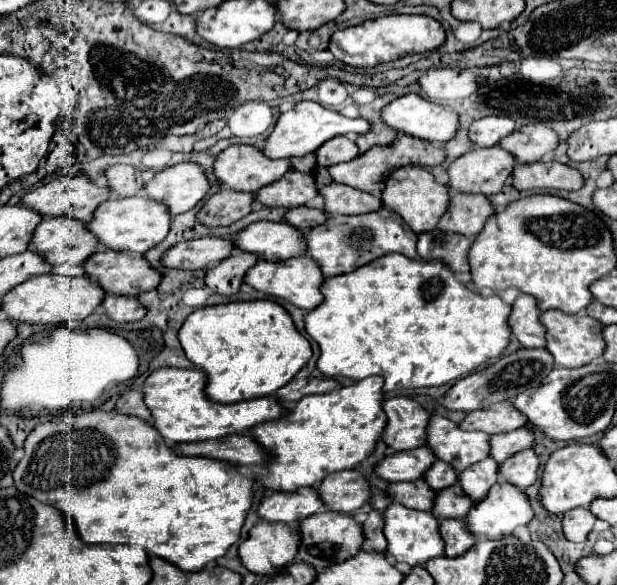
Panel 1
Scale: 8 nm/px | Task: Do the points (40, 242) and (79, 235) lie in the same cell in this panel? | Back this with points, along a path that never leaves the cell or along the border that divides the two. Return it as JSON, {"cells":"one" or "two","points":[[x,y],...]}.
{"cells":"one","points":[[59,236]]}

